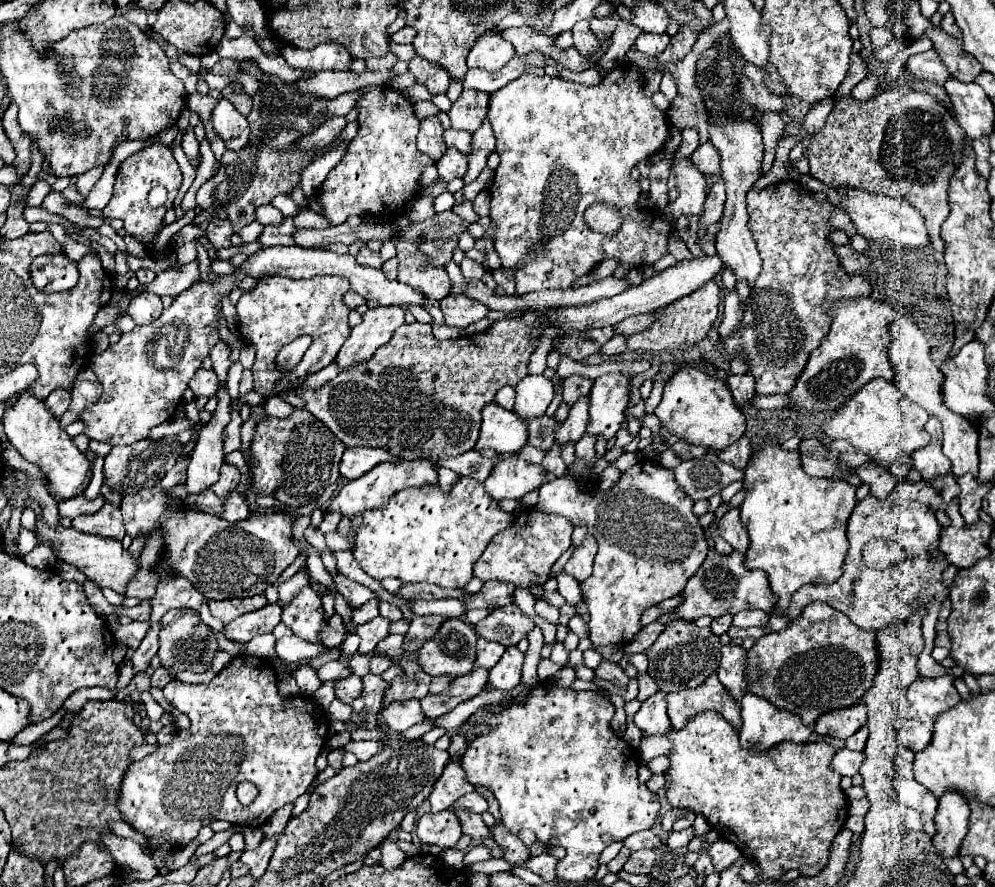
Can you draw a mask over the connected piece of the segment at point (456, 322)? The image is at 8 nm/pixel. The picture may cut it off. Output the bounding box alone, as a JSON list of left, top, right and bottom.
[441,294,489,328]

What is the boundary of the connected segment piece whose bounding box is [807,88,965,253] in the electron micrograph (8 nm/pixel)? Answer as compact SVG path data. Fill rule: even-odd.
M891 88L865 102L843 96L835 102L825 126L809 140L809 174L829 188L847 184L909 200L927 222L931 245L944 253L940 230L941 222L949 214L947 184L961 162L965 150L963 136L955 118L929 94ZM903 124L917 124L917 130L903 130Z

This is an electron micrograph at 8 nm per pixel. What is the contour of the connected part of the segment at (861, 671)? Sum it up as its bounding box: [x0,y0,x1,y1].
[747,602,879,724]

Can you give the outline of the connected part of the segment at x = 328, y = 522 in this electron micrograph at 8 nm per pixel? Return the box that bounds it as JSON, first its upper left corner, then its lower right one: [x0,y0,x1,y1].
[319,514,341,534]

